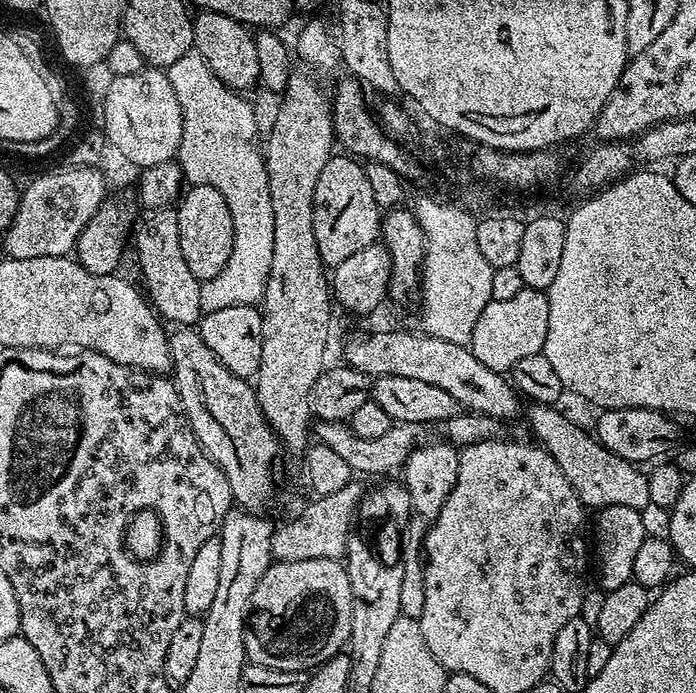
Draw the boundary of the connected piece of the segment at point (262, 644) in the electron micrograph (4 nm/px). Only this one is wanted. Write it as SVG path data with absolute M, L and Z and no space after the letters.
M306 558L300 562L273 562L262 574L262 582L254 586L254 598L252 599L252 611L248 613L248 626L244 630L244 654L251 663L258 666L270 666L274 670L286 670L287 672L311 673L320 667L332 656L341 655L342 649L350 638L350 614L352 613L352 595L350 594L350 578L348 569L340 560L330 558Z

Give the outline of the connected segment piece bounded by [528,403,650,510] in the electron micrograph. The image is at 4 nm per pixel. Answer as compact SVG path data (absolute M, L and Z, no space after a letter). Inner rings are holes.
M538 403L531 407L528 424L537 436L539 447L545 448L554 462L558 462L562 474L566 474L566 482L574 486L574 494L578 494L585 509L630 506L644 510L649 507L650 486L643 467L626 462L626 458L618 458L618 454L610 454L610 450L606 450L606 446L602 446L589 429L587 432L582 425L575 424L566 413L559 412L559 407Z

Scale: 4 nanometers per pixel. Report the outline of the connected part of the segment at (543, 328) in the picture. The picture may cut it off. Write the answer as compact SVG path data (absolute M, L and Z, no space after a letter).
M525 287L516 297L505 298L503 302L489 299L480 309L478 322L474 322L470 345L474 358L490 366L490 370L508 374L518 362L518 358L543 352L546 334L550 330L554 315L548 295L547 291Z

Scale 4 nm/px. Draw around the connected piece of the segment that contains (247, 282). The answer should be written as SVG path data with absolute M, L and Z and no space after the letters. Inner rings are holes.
M195 50L188 52L182 58L178 58L178 62L171 64L166 71L170 82L174 86L174 94L178 94L178 102L182 106L182 142L176 151L176 160L180 165L180 169L184 171L185 181L195 182L202 186L214 186L214 190L218 190L218 194L222 194L222 198L226 198L226 206L230 206L230 218L234 218L234 250L230 254L230 262L226 262L226 266L222 266L222 274L201 283L200 307L204 312L213 312L214 310L226 310L226 306L238 306L239 304L259 305L264 299L266 282L270 274L270 262L274 258L274 206L270 206L270 182L268 181L268 171L264 165L261 149L258 144L252 141L256 136L256 112L252 109L251 102L247 100L249 97L237 92L234 88L228 88L221 82L205 66L204 59Z

